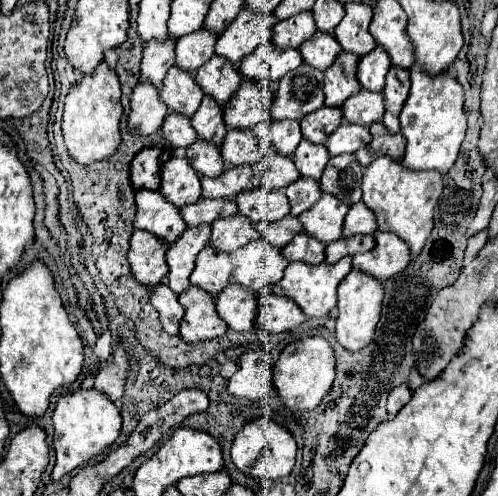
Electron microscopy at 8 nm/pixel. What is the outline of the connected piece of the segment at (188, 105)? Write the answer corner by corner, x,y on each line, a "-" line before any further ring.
179,66
169,68
161,88
161,100
167,104
169,112
181,112
185,116
193,116
203,96
205,94
197,86
193,74
183,72

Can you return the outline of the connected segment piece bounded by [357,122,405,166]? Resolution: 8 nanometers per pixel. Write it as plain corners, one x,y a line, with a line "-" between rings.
383,122
373,124
369,130
371,130
373,140
369,142
369,146
365,146
357,152
357,160
361,166
369,166
379,156
391,156
391,158
399,160
405,154
405,138
401,132
389,134
389,130
385,130

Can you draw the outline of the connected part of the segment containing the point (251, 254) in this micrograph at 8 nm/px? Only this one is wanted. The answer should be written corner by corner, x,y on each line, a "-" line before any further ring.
261,236
229,255
233,262
229,282
249,288
255,298
263,292
269,292
269,284
279,282
287,266
287,260
281,258
281,248
265,242

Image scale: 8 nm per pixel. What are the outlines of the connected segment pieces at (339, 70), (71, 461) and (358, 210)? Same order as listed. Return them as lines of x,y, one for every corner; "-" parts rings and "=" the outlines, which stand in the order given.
341,52
337,60
325,70
325,104
339,108
349,96
361,90
357,82
357,54
=
79,388
67,394
61,394
57,400
57,408
53,412
53,424
55,424
55,468
53,468
53,480
63,478
73,468
81,466
95,454
103,452
107,446
111,446
121,430
121,414
119,408
109,400
107,394
101,394
95,388
=
363,202
353,204
345,216
343,238
355,236
355,234
373,234
375,230
377,230
377,222
373,218
373,212

